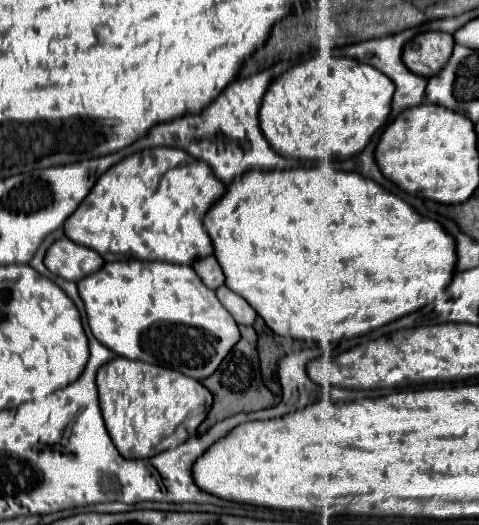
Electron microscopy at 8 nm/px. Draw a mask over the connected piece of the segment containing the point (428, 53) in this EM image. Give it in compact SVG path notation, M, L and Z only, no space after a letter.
M425 31L415 35L403 47L403 63L421 77L433 77L451 57L453 35L441 31Z

